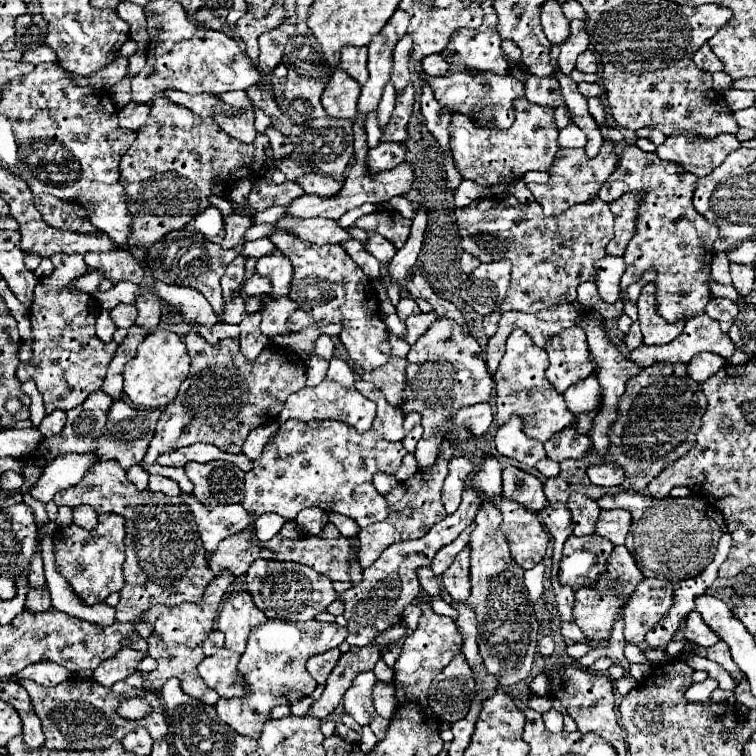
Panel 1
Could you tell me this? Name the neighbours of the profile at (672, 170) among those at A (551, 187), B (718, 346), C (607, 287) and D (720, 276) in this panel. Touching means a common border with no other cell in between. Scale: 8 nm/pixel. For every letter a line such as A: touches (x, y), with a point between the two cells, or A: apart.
A: touches (610, 174)
B: touches (696, 314)
C: touches (623, 273)
D: touches (710, 264)

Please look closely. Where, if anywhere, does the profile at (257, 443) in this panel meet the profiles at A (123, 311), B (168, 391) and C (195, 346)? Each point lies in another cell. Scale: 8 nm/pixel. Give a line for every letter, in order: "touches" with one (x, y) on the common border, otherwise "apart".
A: apart
B: apart
C: touches (250, 431)

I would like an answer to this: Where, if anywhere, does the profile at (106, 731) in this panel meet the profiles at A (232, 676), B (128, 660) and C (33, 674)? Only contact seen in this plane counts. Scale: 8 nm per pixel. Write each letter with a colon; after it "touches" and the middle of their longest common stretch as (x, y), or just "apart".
A: apart
B: touches (105, 686)
C: touches (44, 685)

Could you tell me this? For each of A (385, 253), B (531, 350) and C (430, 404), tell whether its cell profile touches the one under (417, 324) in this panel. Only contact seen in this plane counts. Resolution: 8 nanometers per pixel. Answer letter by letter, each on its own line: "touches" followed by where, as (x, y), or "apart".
A: apart
B: apart
C: touches (423, 332)

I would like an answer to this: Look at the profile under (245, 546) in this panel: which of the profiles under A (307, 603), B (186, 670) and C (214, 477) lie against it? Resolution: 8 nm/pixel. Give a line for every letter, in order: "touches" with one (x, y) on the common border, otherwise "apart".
A: touches (257, 559)
B: touches (229, 570)
C: apart

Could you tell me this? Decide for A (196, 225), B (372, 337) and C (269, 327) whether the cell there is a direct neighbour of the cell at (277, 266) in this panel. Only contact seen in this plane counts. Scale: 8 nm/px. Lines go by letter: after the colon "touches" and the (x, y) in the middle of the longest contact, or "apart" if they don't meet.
A: apart
B: touches (291, 266)
C: touches (278, 296)

